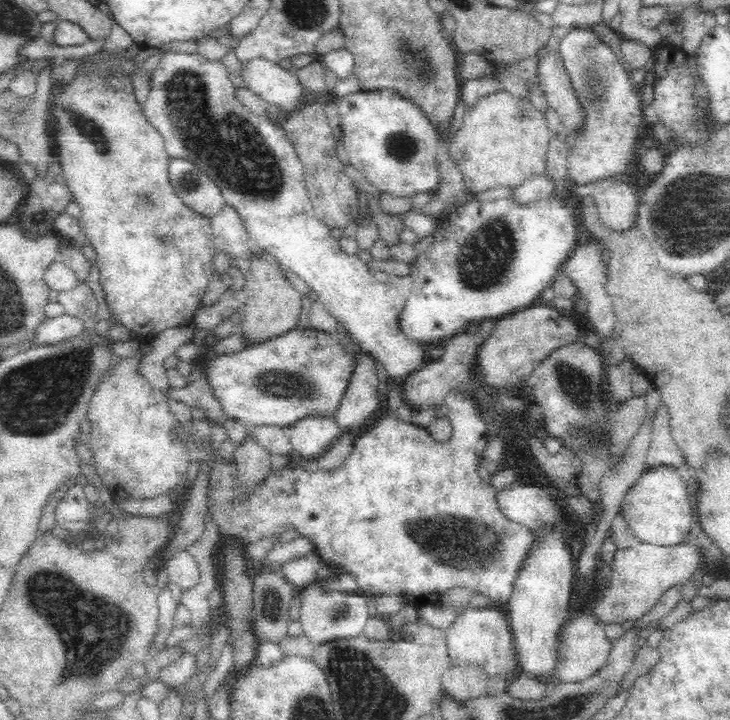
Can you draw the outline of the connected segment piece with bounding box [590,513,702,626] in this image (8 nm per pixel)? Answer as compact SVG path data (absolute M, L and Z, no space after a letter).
M620 513L613 516L612 533L616 544L630 544L613 552L609 564L610 578L600 588L600 594L590 602L594 618L603 625L624 624L640 620L658 604L661 594L672 585L688 582L692 574L701 567L701 549L680 543L676 546L654 546L642 544L630 531Z

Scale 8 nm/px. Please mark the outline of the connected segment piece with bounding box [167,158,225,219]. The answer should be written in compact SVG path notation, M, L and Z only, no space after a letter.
M169 158L167 173L174 194L199 217L209 219L225 205L219 188L195 164Z

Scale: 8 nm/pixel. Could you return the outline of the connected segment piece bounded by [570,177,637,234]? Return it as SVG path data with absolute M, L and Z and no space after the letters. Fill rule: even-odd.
M611 178L590 186L573 186L570 194L592 195L596 199L601 223L618 234L635 227L635 204L637 201L630 182L615 182Z

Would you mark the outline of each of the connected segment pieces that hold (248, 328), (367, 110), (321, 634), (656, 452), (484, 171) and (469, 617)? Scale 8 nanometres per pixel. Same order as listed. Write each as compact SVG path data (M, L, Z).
M252 247L250 269L245 274L245 310L242 333L252 345L284 334L296 327L302 309L302 296L288 280L288 268L264 249Z
M389 89L360 90L336 99L340 139L360 177L381 194L412 200L416 194L433 194L440 184L437 167L439 139L428 121L414 106Z
M321 580L308 582L306 586L297 588L298 594L298 624L301 634L312 644L319 645L335 638L354 638L362 634L363 626L369 617L367 605L369 597L358 591L334 590L326 588Z
M662 405L653 416L650 423L651 440L644 463L644 468L653 469L658 466L669 466L675 469L685 482L690 480L690 466L684 462L683 452L674 443L670 435L669 414Z
M503 88L476 100L462 116L453 141L452 161L463 174L465 190L473 195L504 185L515 188L531 174L544 171L550 133L542 110L538 110L527 96L517 96Z
M485 606L482 609L458 614L444 631L448 643L448 655L450 655L452 664L476 661L486 667L489 676L498 671L504 671L512 677L518 671L511 641L512 632L508 628L507 615L504 610L494 608L494 606Z

